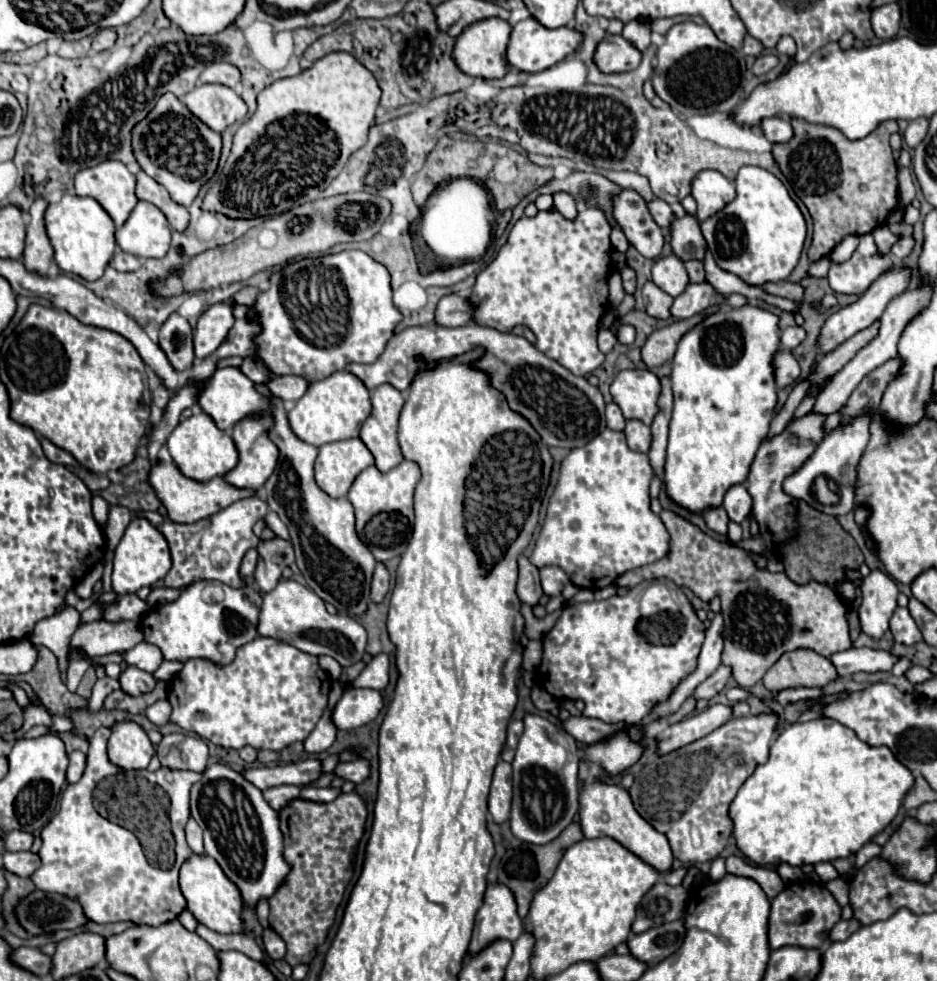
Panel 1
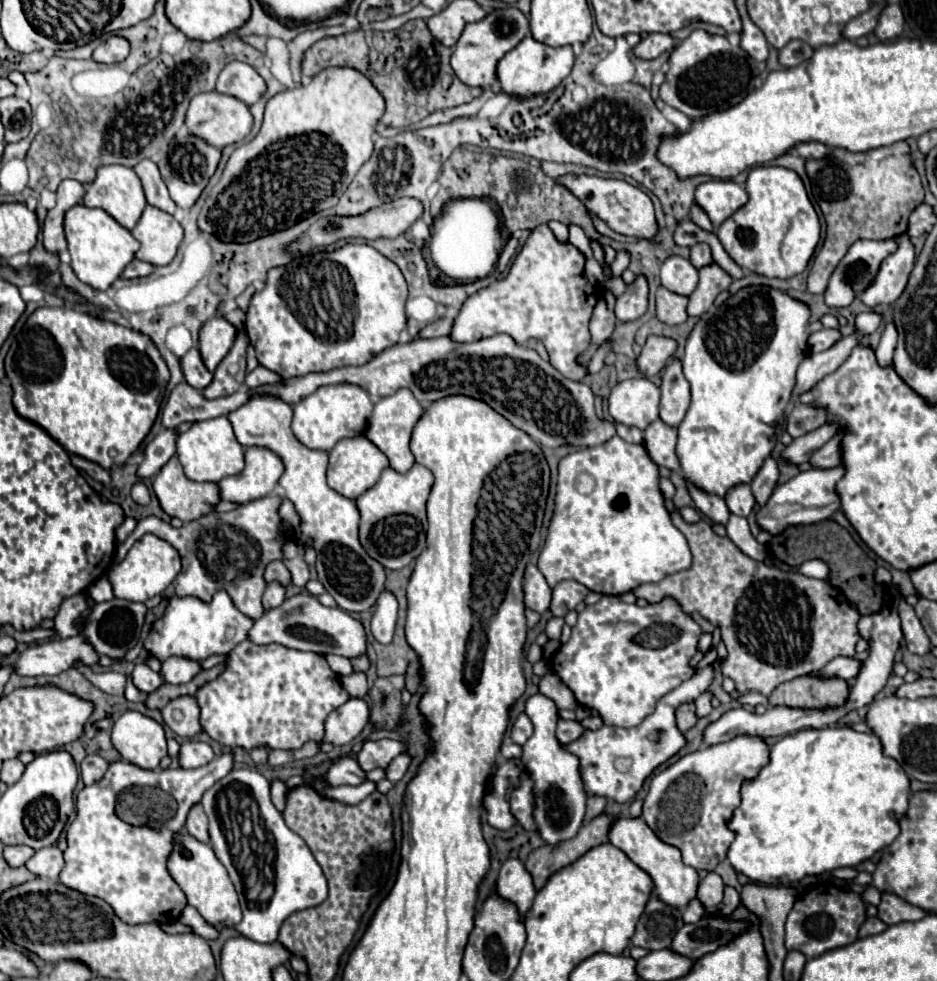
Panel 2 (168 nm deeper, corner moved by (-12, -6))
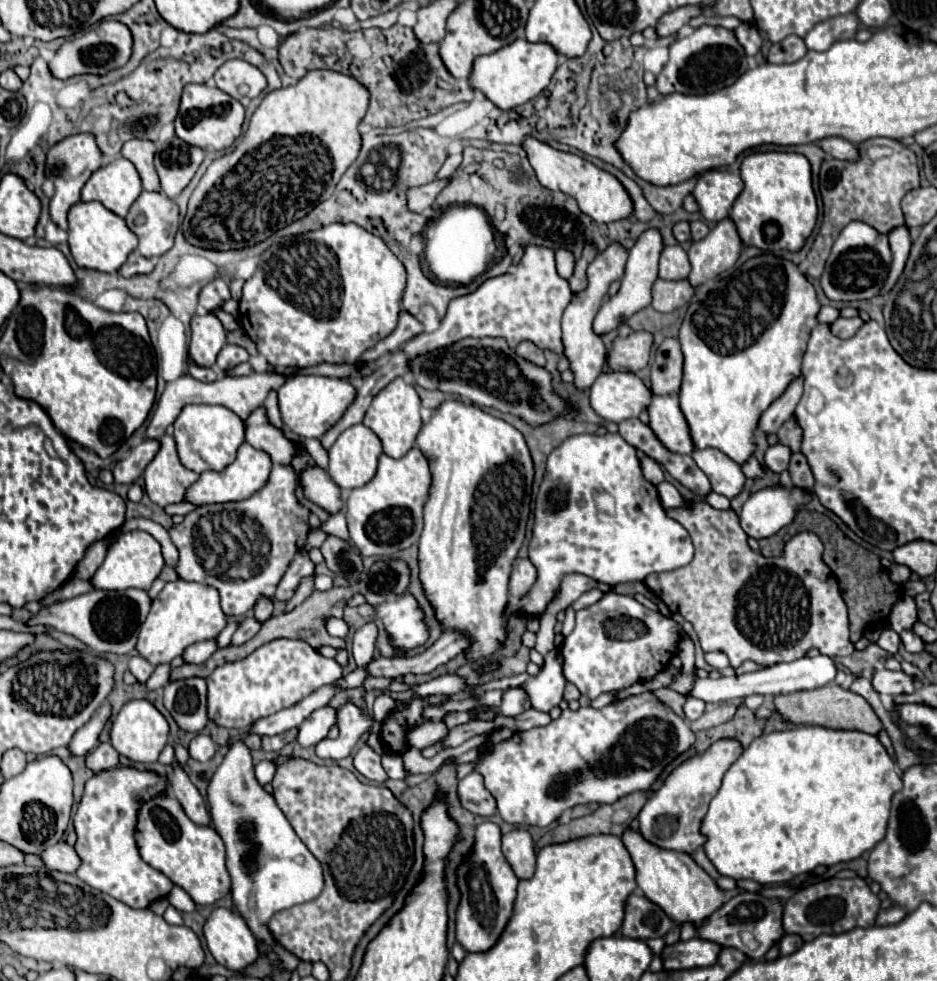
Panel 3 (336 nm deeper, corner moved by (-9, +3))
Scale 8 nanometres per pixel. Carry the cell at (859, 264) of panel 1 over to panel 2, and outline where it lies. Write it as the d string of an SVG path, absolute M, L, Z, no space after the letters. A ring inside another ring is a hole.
M906 235L906 239L898 239L898 249L884 259L884 265L880 267L880 277L876 277L876 281L864 291L864 297L860 299L868 307L892 305L908 283L914 259L916 255L910 237Z

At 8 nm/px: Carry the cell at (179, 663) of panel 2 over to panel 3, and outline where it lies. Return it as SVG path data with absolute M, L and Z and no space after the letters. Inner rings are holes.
M205 640L205 642L191 644L189 648L185 648L185 652L181 656L183 656L185 664L203 664L215 650L217 650L215 640Z

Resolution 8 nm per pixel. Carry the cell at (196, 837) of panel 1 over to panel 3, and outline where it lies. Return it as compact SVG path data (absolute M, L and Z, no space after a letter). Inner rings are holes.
M177 768L173 772L173 778L171 778L171 794L179 800L183 812L189 816L189 820L193 820L195 824L209 824L209 812L205 808L205 802L199 794L199 790L191 784L189 776Z

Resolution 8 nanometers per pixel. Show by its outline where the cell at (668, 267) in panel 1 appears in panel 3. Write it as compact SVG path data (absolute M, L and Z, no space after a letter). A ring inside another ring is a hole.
M675 244L665 246L659 260L659 276L663 280L685 280L691 272L691 264L687 260L687 252Z

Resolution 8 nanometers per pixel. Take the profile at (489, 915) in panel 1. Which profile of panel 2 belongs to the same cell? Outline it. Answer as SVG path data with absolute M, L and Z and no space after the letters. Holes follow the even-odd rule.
M506 859L500 877L498 877L498 893L504 899L510 899L518 905L520 915L528 911L528 905L532 905L532 897L536 895L532 875L524 867L524 861L520 859Z

